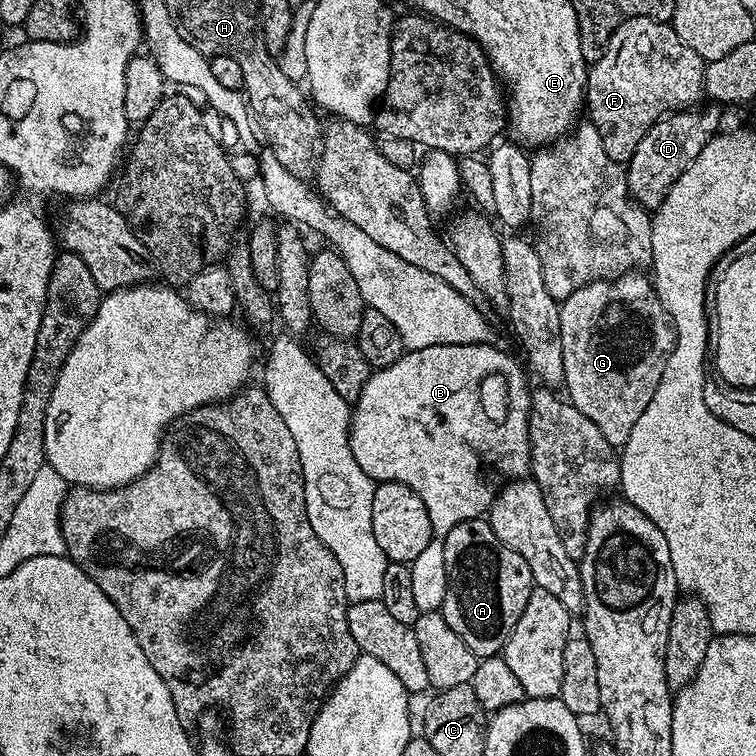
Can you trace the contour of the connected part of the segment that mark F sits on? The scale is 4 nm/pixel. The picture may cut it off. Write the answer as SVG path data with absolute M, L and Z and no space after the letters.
M635 16L619 24L602 58L588 69L586 116L588 112L587 119L602 134L606 154L627 165L650 126L670 112L695 109L706 96L705 67L705 60L678 38L671 23Z

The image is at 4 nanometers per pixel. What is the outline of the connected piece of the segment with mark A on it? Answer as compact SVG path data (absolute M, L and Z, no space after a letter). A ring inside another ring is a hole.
M484 518L458 522L442 539L444 576L448 580L442 611L450 630L470 646L477 658L503 653L510 630L522 618L534 587L526 558L503 544Z

